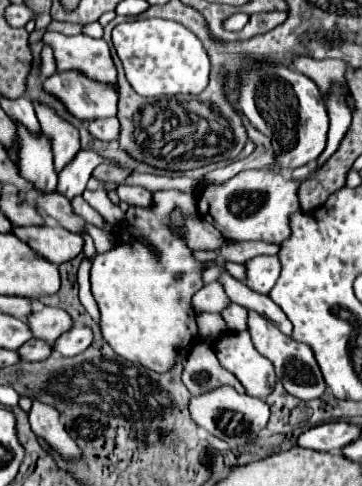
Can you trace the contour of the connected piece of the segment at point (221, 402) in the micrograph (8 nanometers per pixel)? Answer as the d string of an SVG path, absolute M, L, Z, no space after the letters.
M222 386L222 388L214 388L214 392L206 392L202 396L192 396L190 414L192 414L192 420L200 428L204 428L212 436L228 442L232 448L238 448L238 446L252 442L256 438L256 434L266 426L266 422L270 418L270 408L260 398L252 398L248 394L238 394L230 386Z

